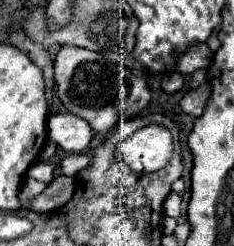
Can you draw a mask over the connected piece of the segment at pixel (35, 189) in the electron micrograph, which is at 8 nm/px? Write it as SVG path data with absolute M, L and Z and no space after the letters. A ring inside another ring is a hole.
M26 178L24 186L22 186L22 192L20 192L22 208L28 208L28 202L30 202L36 194L40 194L44 188L46 188L46 186L44 186L42 182L38 182L38 180L34 180L34 178Z

